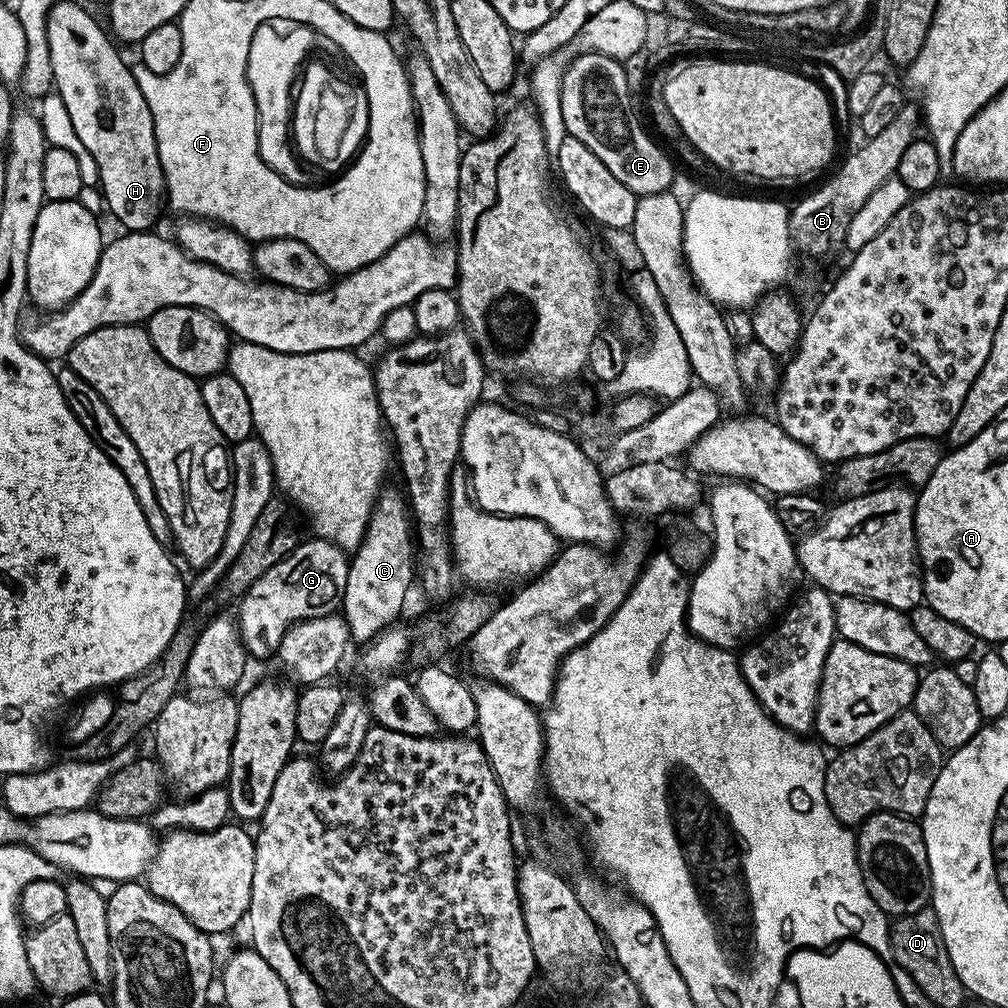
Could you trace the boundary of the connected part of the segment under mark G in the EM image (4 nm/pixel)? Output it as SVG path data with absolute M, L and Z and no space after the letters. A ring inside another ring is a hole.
M308 538L308 541L293 548L291 554L282 558L254 586L250 586L244 593L240 604L240 616L238 623L240 626L240 637L244 643L244 649L249 657L264 660L267 656L275 657L280 650L280 643L288 629L293 624L299 624L302 620L313 620L319 616L331 616L344 603L344 591L346 590L346 578L348 577L349 557L344 557L345 549L339 544L332 544L328 540L319 538Z

